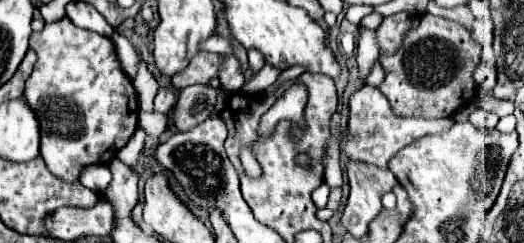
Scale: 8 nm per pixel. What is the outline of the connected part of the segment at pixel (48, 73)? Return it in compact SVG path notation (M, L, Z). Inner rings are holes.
M65 17L65 19L61 19L61 21L55 21L55 23L47 23L43 31L33 33L31 39L29 39L29 47L37 53L37 63L35 63L33 73L31 73L29 79L25 81L25 99L27 99L27 103L37 111L37 117L39 117L39 123L41 123L41 157L45 159L49 171L51 171L55 177L65 179L65 181L77 181L83 167L87 167L87 165L107 165L107 163L117 155L117 151L127 145L129 137L131 137L131 135L135 133L135 129L137 129L137 111L139 111L137 93L135 93L135 89L133 89L131 79L127 79L127 75L121 71L121 65L119 65L117 55L115 55L115 45L111 43L111 39L101 37L99 33L93 33L93 31L81 29L81 27L75 27L69 17Z

